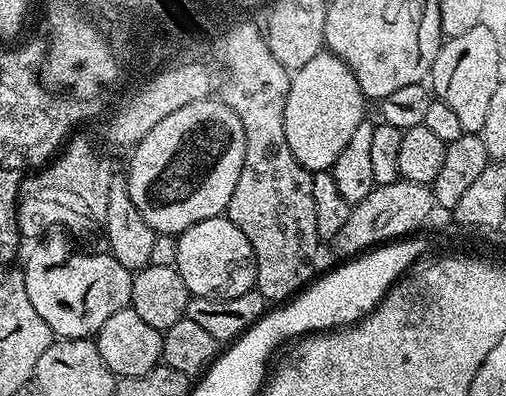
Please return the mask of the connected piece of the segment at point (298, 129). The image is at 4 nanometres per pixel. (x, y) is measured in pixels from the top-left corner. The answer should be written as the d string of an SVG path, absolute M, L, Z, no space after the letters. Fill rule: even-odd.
M321 53L306 61L306 65L302 65L302 69L298 69L291 76L291 80L284 110L284 132L288 148L292 156L308 171L327 171L334 165L334 161L338 161L338 153L346 149L354 129L358 129L358 125L365 122L364 94L348 66L337 55L331 53Z

